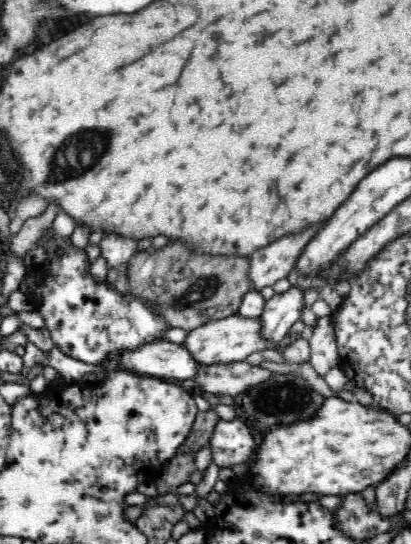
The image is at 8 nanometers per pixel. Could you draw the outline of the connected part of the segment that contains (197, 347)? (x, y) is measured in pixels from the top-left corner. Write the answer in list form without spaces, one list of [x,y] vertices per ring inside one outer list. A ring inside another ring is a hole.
[[[232,315],[220,320],[204,323],[202,326],[188,331],[184,338],[184,349],[192,355],[200,364],[214,364],[226,362],[244,361],[247,356],[262,350],[275,350],[278,348],[274,343],[264,341],[260,335],[260,319],[244,318],[240,315]]]

